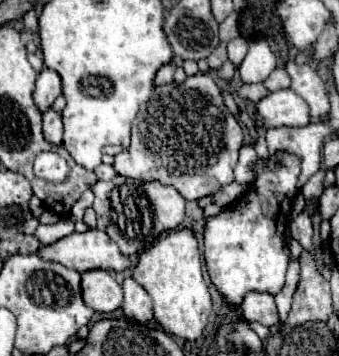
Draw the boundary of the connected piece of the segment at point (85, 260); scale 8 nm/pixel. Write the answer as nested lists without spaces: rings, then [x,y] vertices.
[[[94,228],[84,234],[74,232],[70,236],[64,236],[50,246],[40,246],[38,256],[64,264],[66,268],[72,268],[80,274],[96,268],[116,272],[132,268],[132,262],[124,254],[120,254],[118,246],[110,242],[104,232],[98,232]]]

